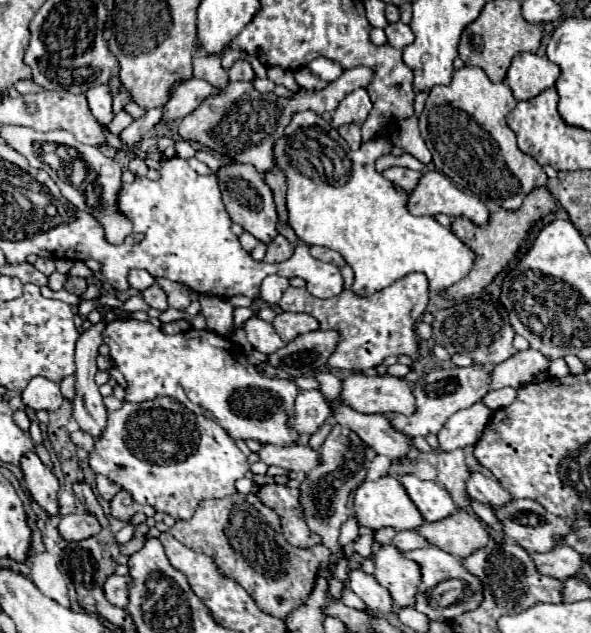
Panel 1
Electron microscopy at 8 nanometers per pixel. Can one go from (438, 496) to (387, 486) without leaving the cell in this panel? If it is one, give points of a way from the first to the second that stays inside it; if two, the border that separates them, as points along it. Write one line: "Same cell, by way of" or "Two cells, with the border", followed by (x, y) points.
Two cells, with the border (398, 476), (398, 481), (404, 486), (406, 493), (408, 493), (410, 499), (418, 507), (422, 517), (427, 522)

